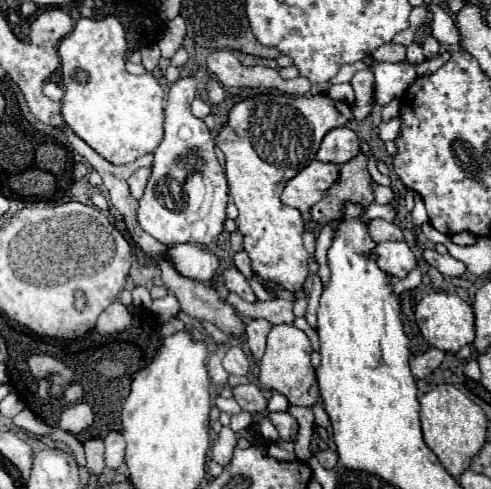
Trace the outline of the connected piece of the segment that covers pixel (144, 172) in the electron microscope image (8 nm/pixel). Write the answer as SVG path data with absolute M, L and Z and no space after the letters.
M142 167L142 169L138 169L138 171L132 173L132 177L128 179L132 197L136 197L136 199L142 197L144 187L146 187L146 183L148 183L148 177L150 177L150 169L148 169L148 167Z

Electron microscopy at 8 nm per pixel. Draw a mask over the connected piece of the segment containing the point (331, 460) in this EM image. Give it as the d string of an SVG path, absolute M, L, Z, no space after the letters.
M318 451L314 457L316 457L316 459L320 461L320 465L326 467L326 469L332 469L332 467L336 465L336 461L338 461L338 455L336 455L334 451Z

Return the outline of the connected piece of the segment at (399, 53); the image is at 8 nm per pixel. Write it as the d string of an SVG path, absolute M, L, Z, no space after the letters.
M388 43L382 45L374 51L374 59L376 61L388 61L388 63L398 63L406 59L406 47L404 45L396 45L396 43Z

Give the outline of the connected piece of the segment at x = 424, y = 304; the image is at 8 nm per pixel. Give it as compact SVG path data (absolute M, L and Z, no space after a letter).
M450 293L424 295L422 301L416 305L414 315L416 315L422 337L440 351L458 353L464 345L472 345L474 341L474 311L458 295L450 295Z

